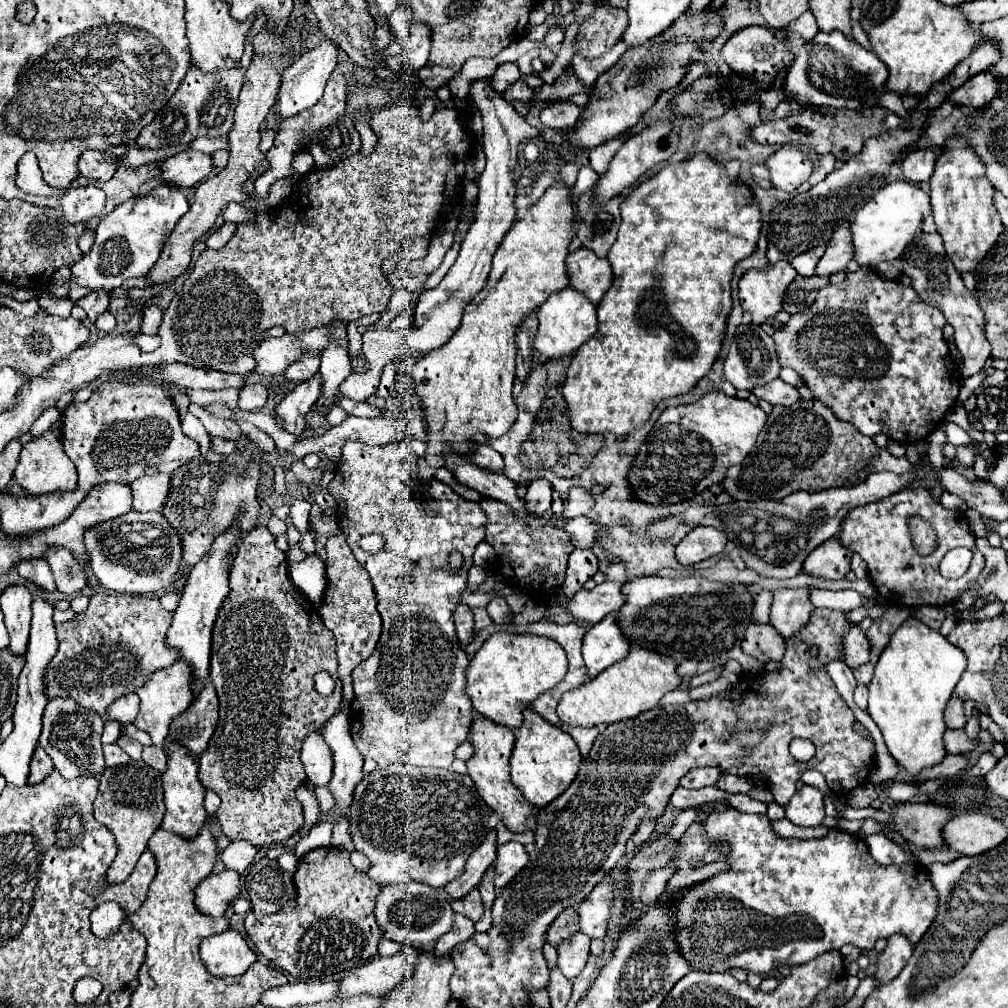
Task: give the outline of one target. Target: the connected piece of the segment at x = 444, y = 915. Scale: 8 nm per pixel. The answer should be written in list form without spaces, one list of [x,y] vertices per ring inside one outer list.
[[[409,881],[399,885],[387,885],[381,889],[381,893],[377,895],[375,917],[387,939],[401,945],[427,945],[429,941],[437,941],[443,933],[451,929],[453,909],[443,889],[435,889],[419,881]]]

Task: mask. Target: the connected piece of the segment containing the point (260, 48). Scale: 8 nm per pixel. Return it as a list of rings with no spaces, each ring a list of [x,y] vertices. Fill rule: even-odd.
[[[261,31],[253,37],[253,61],[249,69],[245,71],[245,83],[239,95],[239,105],[235,109],[235,125],[233,131],[229,133],[229,143],[231,143],[231,155],[229,163],[221,173],[215,173],[213,177],[205,179],[199,183],[195,189],[195,201],[191,203],[189,211],[179,219],[175,225],[175,231],[163,245],[161,257],[155,263],[155,267],[149,271],[147,281],[151,285],[161,285],[161,283],[173,283],[179,275],[183,275],[189,269],[193,245],[201,241],[211,227],[217,221],[217,215],[227,207],[227,203],[243,203],[247,195],[251,195],[251,187],[259,175],[263,175],[269,169],[269,161],[265,155],[259,151],[259,125],[263,123],[267,109],[273,107],[279,87],[281,87],[281,75],[283,71],[291,65],[291,47],[285,41],[283,35],[267,35],[267,31]]]

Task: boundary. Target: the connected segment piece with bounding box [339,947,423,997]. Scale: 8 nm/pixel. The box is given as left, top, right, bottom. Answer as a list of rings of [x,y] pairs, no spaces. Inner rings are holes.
[[[403,947],[391,957],[375,955],[367,965],[359,967],[355,973],[347,975],[341,981],[339,997],[347,995],[385,995],[399,981],[405,979],[411,971],[415,971],[415,959],[423,947]]]

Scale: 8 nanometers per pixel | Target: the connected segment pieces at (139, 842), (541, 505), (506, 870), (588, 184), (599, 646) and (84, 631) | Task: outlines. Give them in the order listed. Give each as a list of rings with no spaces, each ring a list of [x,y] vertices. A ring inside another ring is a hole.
[[[129,761],[127,765],[107,767],[103,771],[99,795],[95,799],[95,819],[115,835],[117,843],[117,857],[105,875],[107,883],[115,885],[131,875],[141,853],[147,849],[147,841],[161,827],[163,815],[165,815],[165,803],[159,771],[145,765],[143,761]]]
[[[533,479],[527,485],[527,493],[525,493],[525,503],[527,509],[535,515],[545,515],[545,511],[551,507],[551,483],[547,479]]]
[[[509,841],[497,847],[497,861],[495,861],[495,885],[505,887],[525,865],[529,857],[521,843]]]
[[[581,167],[581,171],[579,171],[579,177],[577,177],[577,183],[575,183],[575,189],[573,189],[573,201],[577,201],[587,189],[591,189],[593,185],[595,185],[595,181],[597,181],[597,173],[593,171],[593,169],[589,169],[589,167]]]
[[[607,615],[603,621],[593,625],[583,639],[583,659],[587,667],[587,677],[595,677],[613,663],[621,661],[629,653],[627,637],[619,631],[615,615]]]
[[[99,591],[91,597],[89,607],[79,613],[73,621],[55,625],[59,651],[47,667],[47,695],[49,697],[71,697],[81,707],[93,709],[109,721],[105,709],[111,705],[123,691],[121,689],[139,689],[147,681],[147,677],[163,667],[169,667],[177,661],[177,651],[165,645],[165,635],[171,625],[171,611],[165,611],[159,603],[159,597],[145,597],[145,595],[113,595]]]

